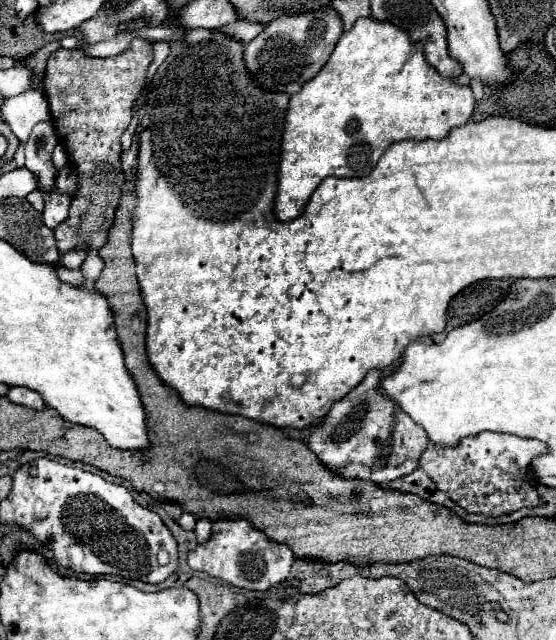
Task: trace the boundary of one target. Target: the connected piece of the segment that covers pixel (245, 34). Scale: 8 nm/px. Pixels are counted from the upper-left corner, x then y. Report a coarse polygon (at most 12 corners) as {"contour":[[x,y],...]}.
{"contour":[[245,20],[213,28],[225,36],[249,44],[261,30],[261,24]]}

